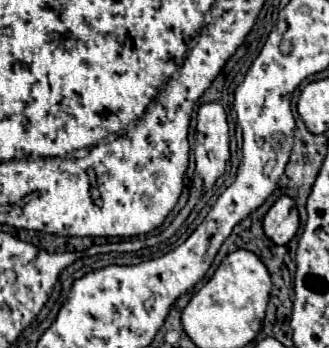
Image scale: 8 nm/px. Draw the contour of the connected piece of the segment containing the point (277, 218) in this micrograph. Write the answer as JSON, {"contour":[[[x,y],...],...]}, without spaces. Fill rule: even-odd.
{"contour":[[[282,195],[264,217],[264,233],[276,243],[286,245],[298,231],[300,217],[294,201],[288,195]]]}

